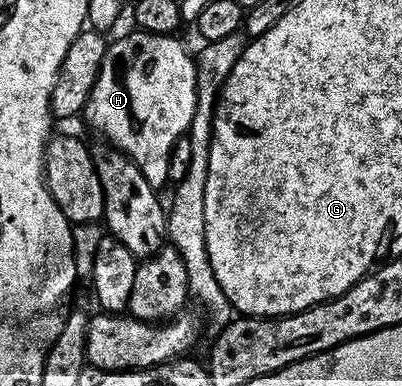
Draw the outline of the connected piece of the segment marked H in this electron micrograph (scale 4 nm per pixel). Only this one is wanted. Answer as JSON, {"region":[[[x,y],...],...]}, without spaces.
{"region":[[[132,30],[129,36],[121,40],[113,39],[102,58],[98,82],[94,82],[94,90],[82,113],[83,119],[88,119],[89,126],[101,132],[107,143],[121,148],[140,167],[146,182],[157,190],[169,183],[170,154],[174,150],[174,142],[186,135],[196,109],[196,61],[193,53],[188,53],[176,39],[175,35],[159,36],[143,30]]]}

